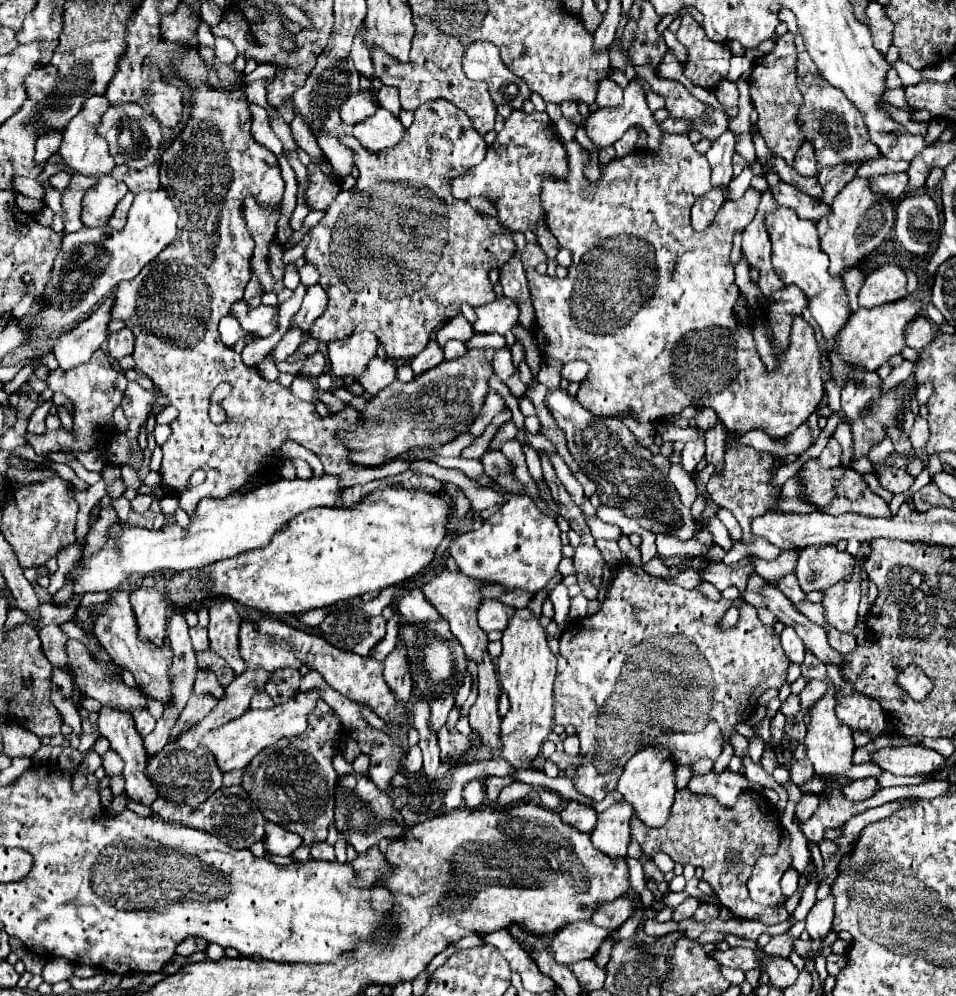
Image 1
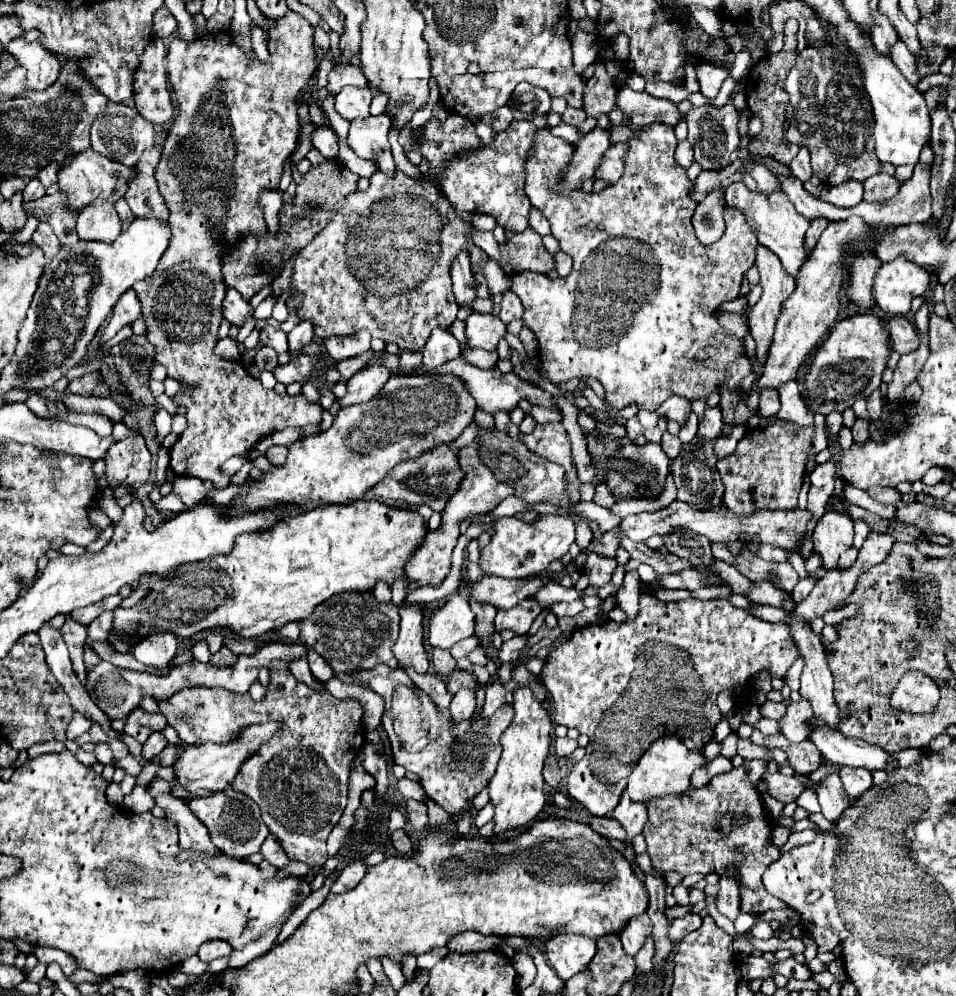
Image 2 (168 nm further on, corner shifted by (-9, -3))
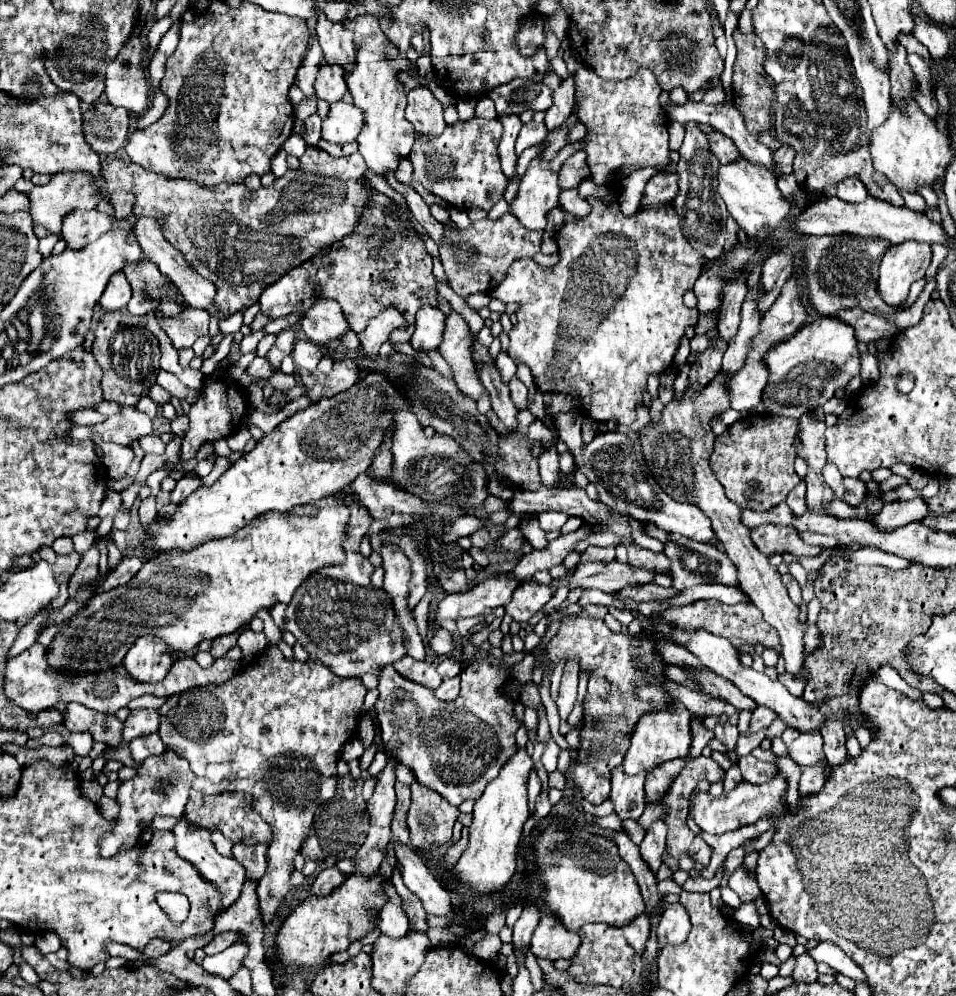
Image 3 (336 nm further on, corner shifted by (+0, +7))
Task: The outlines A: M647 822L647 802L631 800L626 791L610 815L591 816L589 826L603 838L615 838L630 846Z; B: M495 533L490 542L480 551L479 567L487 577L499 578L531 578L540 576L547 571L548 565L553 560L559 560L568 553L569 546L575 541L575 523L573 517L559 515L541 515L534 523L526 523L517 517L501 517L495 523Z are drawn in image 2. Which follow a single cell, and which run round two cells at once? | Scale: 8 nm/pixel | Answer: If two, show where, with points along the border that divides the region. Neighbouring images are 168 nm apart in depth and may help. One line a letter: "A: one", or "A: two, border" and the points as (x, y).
A: two, border (609, 816), (613, 817), (622, 826), (626, 835), (631, 840)
B: one

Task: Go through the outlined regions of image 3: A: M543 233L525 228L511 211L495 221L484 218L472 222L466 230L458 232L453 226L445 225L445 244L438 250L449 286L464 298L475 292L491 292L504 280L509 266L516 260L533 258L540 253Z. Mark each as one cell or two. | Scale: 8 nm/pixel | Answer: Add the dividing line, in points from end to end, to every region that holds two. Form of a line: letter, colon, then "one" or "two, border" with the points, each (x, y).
A: one

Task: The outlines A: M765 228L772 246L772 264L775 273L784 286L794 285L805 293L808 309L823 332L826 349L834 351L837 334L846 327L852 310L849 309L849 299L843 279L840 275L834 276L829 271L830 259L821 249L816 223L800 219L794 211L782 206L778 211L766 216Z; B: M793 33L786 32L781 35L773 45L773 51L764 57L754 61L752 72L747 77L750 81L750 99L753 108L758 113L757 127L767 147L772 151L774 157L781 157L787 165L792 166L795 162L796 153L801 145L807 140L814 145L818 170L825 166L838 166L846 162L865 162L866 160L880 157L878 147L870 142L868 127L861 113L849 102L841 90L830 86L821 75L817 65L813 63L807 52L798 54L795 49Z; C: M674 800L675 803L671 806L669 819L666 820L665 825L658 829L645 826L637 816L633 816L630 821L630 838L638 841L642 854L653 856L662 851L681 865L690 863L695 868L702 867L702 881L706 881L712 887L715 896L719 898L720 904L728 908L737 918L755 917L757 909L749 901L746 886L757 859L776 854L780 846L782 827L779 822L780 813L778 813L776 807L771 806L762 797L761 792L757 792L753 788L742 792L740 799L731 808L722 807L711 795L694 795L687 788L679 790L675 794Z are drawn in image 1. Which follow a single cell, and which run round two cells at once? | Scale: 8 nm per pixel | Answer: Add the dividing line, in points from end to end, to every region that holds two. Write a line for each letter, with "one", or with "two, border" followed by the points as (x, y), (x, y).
A: one
B: two, border (798, 54), (795, 62), (796, 85), (802, 99), (797, 111), (797, 123), (806, 139)
C: one

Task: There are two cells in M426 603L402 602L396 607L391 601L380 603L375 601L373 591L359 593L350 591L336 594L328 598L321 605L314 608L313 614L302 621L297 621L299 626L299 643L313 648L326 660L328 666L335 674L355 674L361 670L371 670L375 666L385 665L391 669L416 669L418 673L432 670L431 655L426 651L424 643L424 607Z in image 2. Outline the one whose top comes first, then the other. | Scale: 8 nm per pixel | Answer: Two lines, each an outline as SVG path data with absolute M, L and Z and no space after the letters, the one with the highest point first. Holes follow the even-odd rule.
M373 591L345 592L328 598L316 606L308 618L297 621L299 643L316 650L335 674L353 675L361 670L369 671L378 665L401 669L392 651L399 636L399 622L398 608L391 601L375 601Z
M402 602L398 606L400 615L399 636L392 651L403 669L413 668L418 673L432 670L431 655L424 643L424 607L426 603Z

